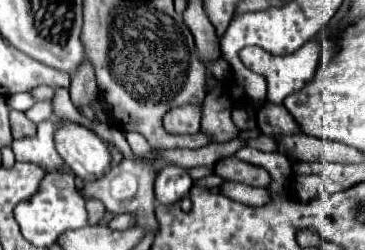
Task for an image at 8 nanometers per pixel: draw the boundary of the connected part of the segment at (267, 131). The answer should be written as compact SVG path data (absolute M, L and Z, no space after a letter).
M265 101L265 105L257 111L257 125L263 135L299 133L299 127L289 115L289 111L283 105L275 105L269 101Z

